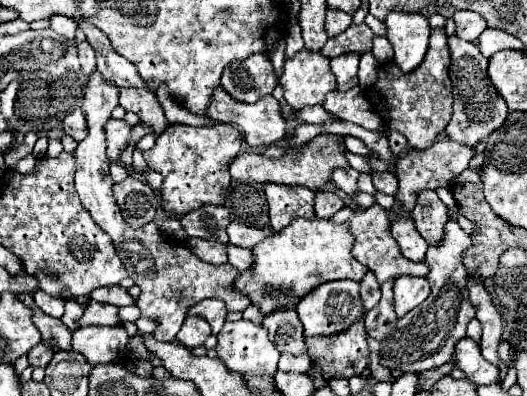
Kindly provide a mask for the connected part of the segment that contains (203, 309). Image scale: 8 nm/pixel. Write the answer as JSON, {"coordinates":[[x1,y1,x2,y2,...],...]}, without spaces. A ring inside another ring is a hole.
{"coordinates":[[207,298,207,300,201,300,197,302,193,308,189,308,189,314,199,314,203,316,211,328,213,328,213,334,219,334,223,324,225,324,225,316,227,316,227,310,225,310,225,304,217,298]]}

